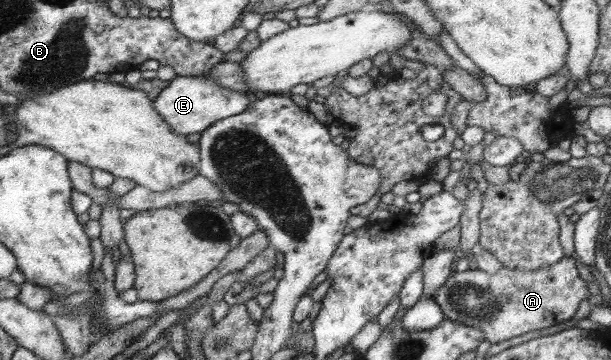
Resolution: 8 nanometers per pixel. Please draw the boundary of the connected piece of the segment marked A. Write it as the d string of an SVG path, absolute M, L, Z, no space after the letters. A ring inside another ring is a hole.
M567 256L541 270L518 270L503 266L494 274L479 268L453 271L445 285L434 294L434 301L441 307L446 321L481 329L486 334L486 340L493 344L529 331L547 329L557 321L566 322L575 315L585 297L589 298L587 283L581 279L575 259Z

